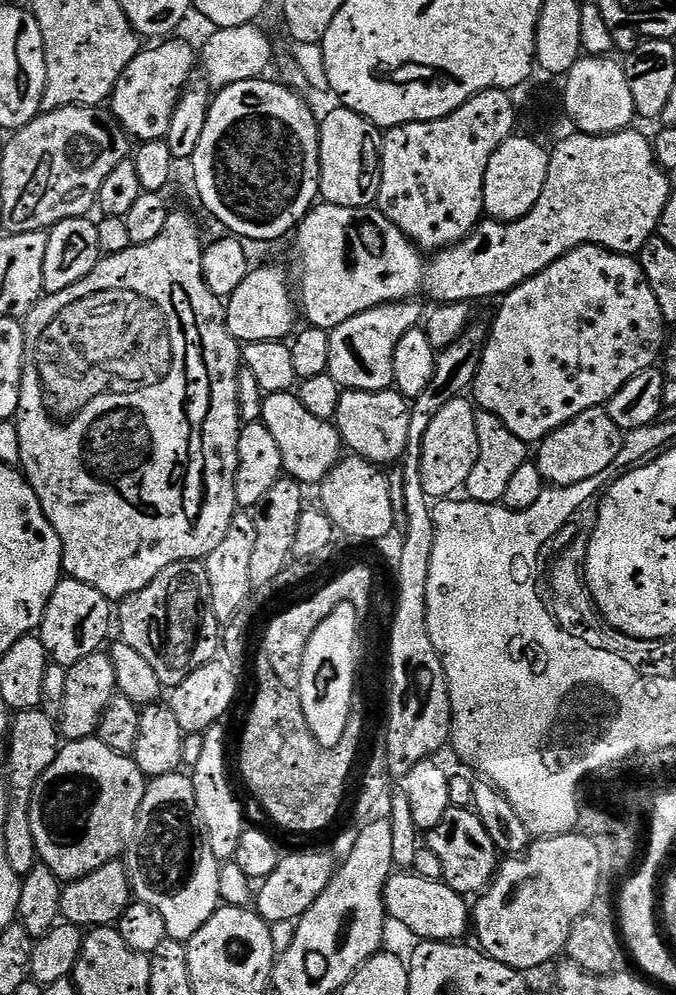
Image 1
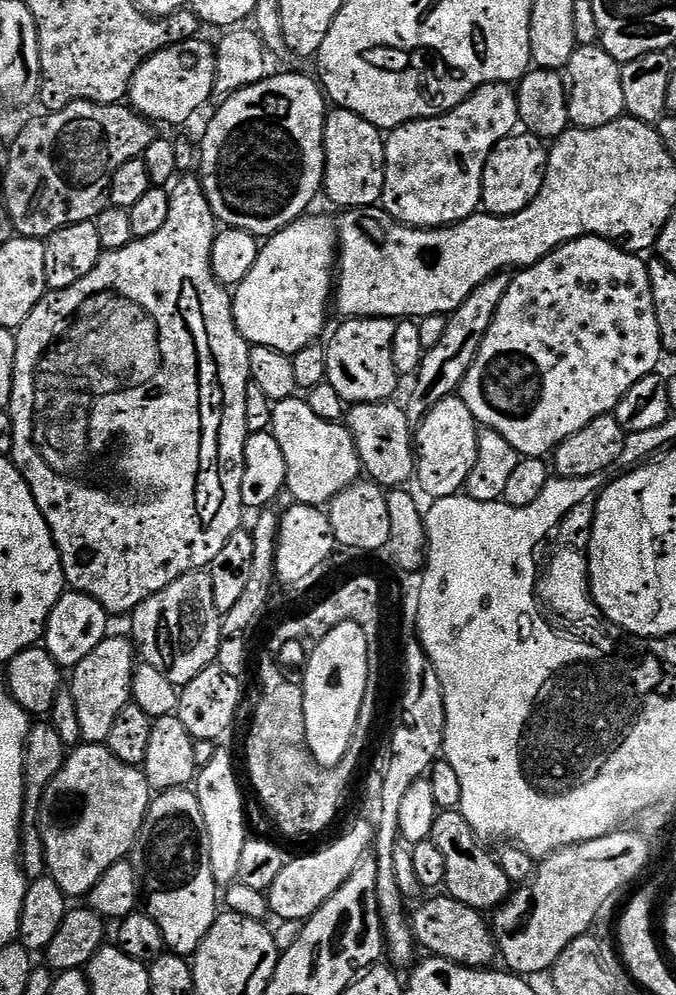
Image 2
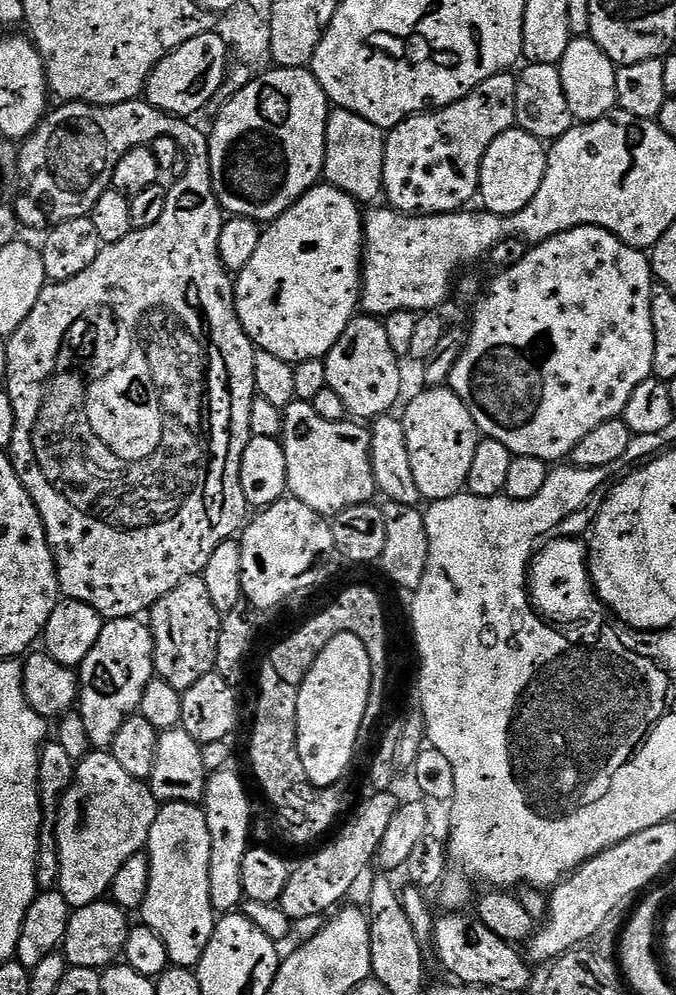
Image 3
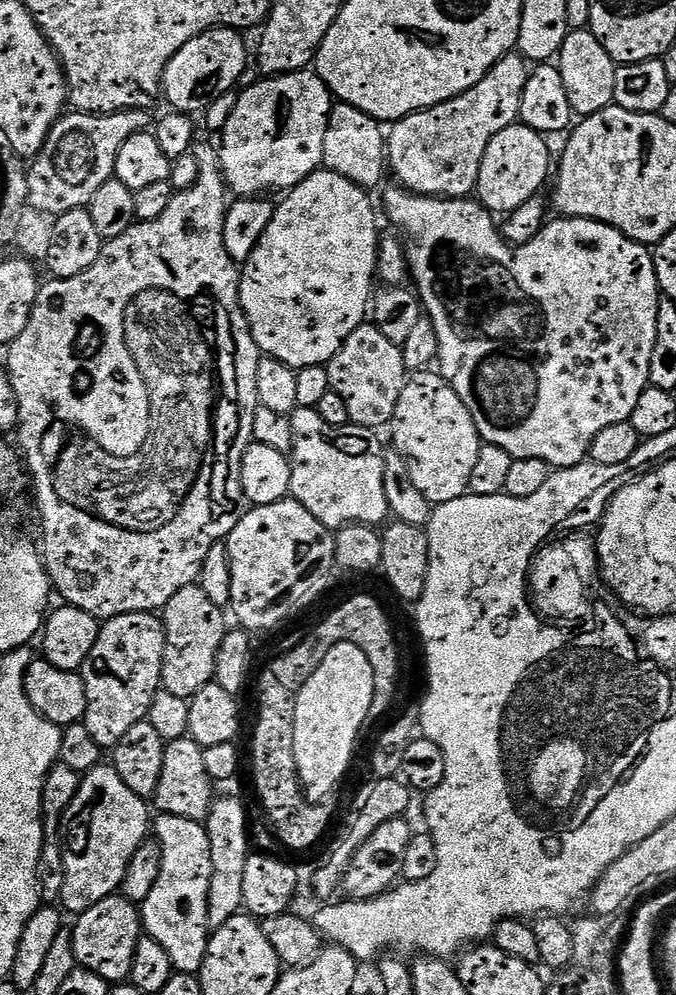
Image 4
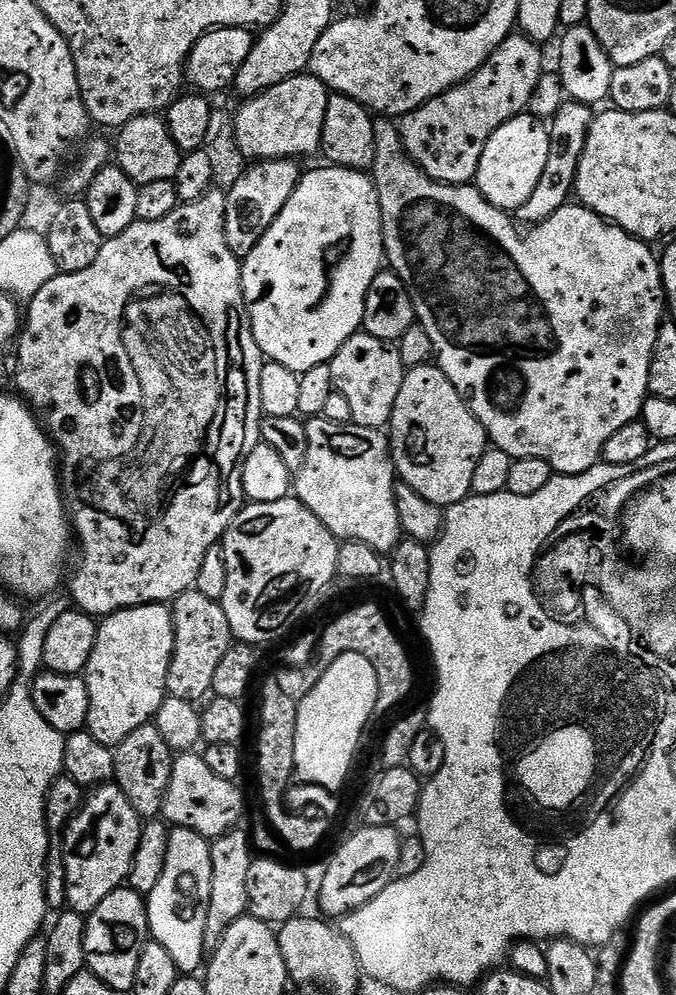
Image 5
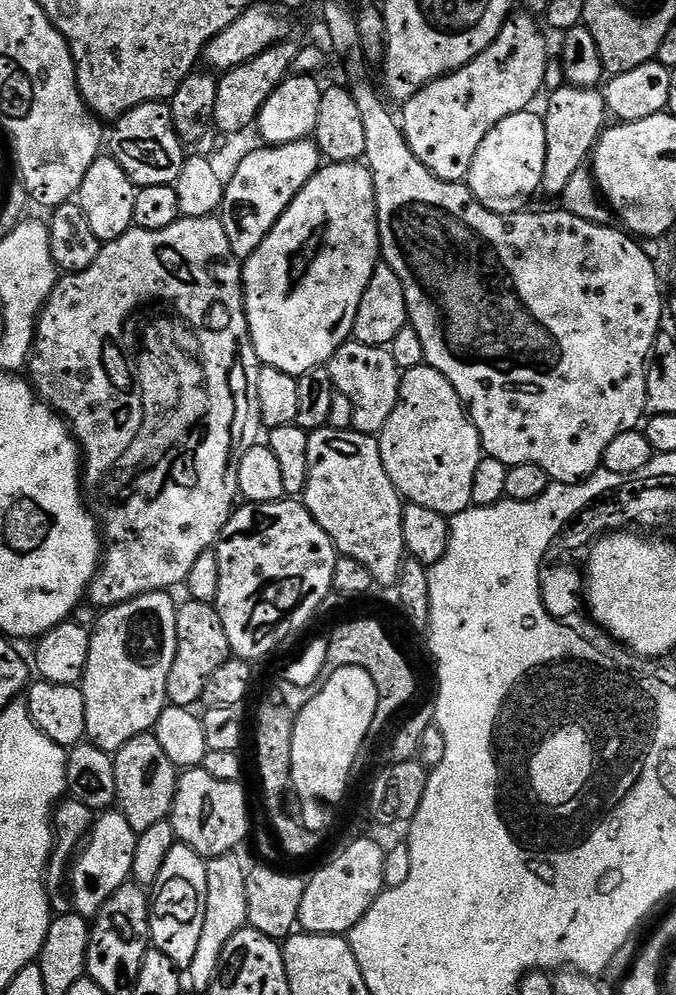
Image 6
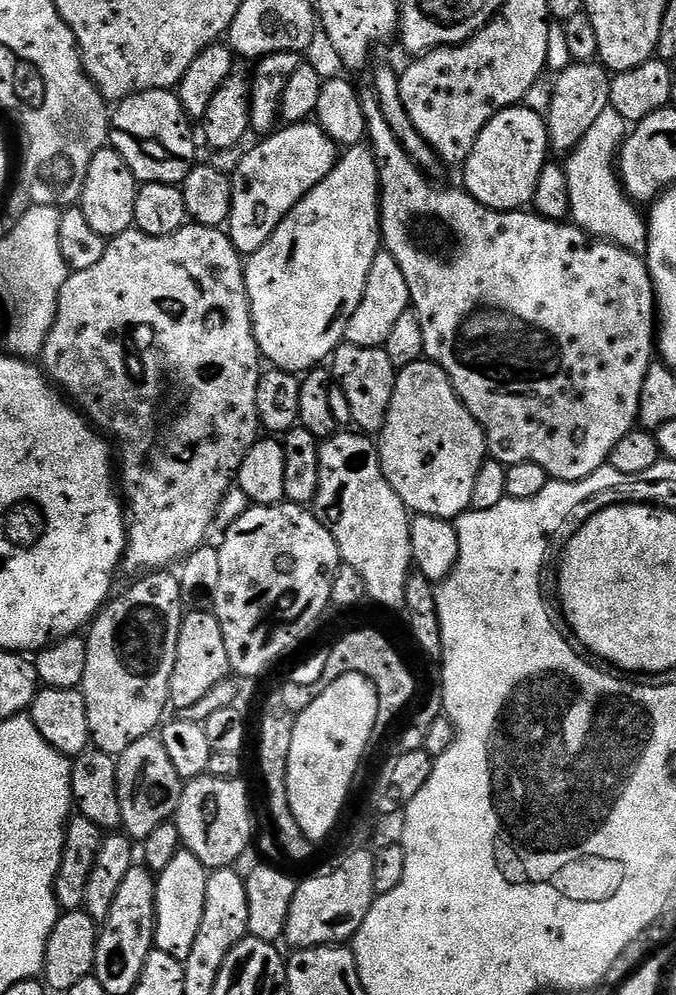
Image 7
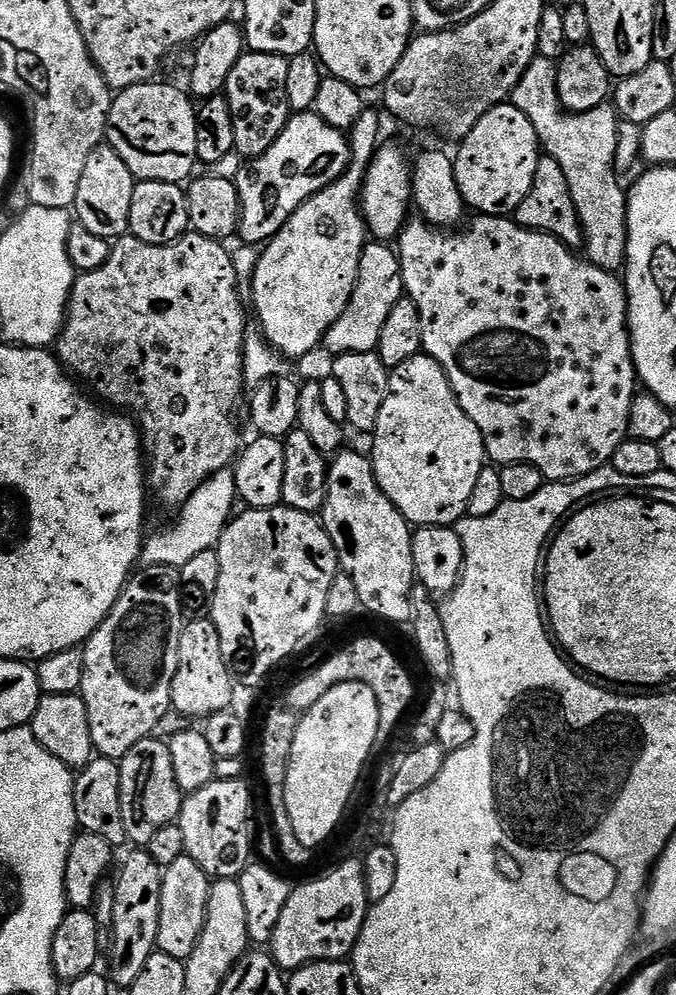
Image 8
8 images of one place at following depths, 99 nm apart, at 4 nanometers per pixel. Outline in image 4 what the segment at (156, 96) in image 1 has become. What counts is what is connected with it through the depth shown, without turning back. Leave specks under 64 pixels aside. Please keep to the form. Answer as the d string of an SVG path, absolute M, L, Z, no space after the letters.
M211 28L198 38L186 42L164 71L162 96L169 109L185 114L203 113L216 98L237 87L244 67L250 64L250 50L244 46L244 40L235 28Z

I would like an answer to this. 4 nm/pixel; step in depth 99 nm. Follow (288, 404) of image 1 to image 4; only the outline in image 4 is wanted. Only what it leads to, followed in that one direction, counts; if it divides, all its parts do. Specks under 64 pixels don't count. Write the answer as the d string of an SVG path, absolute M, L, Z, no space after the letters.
M297 408L291 418L294 430L294 446L290 453L291 499L306 506L306 510L310 510L310 514L314 514L318 522L333 530L339 530L348 524L383 525L389 519L390 511L383 485L386 450L376 437L379 435L371 428L360 428L351 422L342 426L330 426L330 422L322 422L322 418L314 408Z

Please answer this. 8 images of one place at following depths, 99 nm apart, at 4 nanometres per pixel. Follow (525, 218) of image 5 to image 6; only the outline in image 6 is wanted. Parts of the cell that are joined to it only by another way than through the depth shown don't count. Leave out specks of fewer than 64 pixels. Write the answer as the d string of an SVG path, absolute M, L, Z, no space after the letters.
M562 84L548 100L544 109L546 126L546 163L543 167L541 191L554 197L560 196L576 170L582 168L595 149L608 119L607 97L595 88L574 87Z

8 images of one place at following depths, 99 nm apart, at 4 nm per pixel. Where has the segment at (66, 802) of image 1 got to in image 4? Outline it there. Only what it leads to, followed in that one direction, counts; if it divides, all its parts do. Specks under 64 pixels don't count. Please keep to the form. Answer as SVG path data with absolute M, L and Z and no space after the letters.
M111 766L91 768L83 773L78 794L74 794L74 802L64 815L64 823L60 826L60 835L64 842L64 869L66 882L62 882L62 894L59 903L65 913L79 914L90 910L102 898L114 896L120 892L122 878L126 878L126 866L130 866L130 858L134 858L134 850L142 846L142 842L150 836L150 816L145 797L134 794L126 782Z

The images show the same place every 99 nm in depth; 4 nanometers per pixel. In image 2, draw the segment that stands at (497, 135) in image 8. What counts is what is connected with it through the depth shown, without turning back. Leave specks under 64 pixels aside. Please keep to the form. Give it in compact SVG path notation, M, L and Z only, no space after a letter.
M513 134L506 137L490 154L482 174L483 211L490 216L513 216L530 202L542 190L544 175L548 169L548 148L545 141L533 134Z

